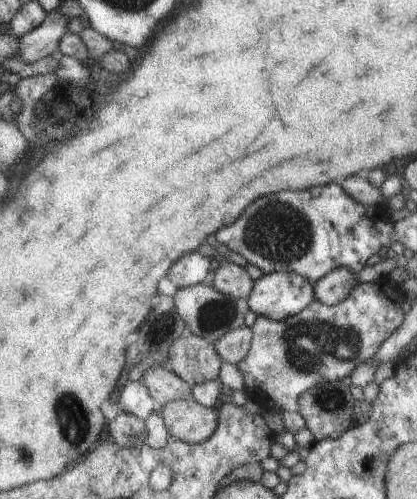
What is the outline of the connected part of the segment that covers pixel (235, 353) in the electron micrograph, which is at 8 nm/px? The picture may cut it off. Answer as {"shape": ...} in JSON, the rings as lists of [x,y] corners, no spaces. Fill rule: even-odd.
{"shape":[[[244,325],[226,332],[213,344],[223,363],[237,364],[245,355],[248,355],[252,338],[251,329]]]}

